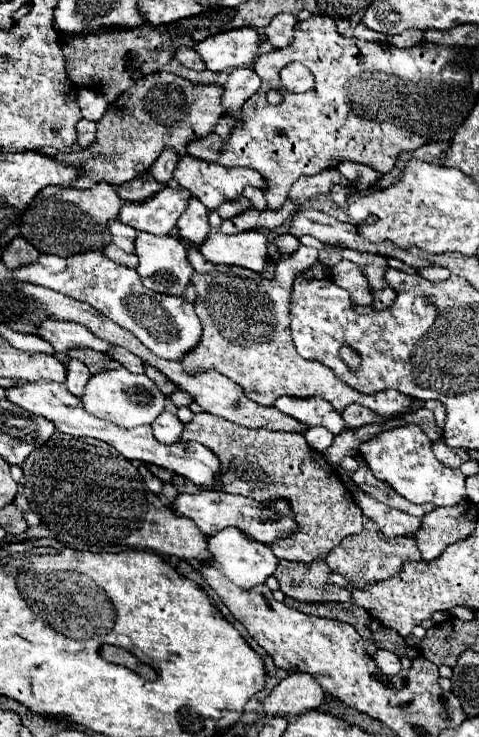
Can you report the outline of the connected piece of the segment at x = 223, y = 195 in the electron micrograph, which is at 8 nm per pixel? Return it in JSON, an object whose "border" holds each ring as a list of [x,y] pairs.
{"border":[[[189,154],[179,158],[173,178],[179,182],[179,186],[187,188],[193,196],[197,196],[209,210],[217,208],[225,200],[235,200],[237,196],[241,196],[243,188],[249,184],[255,188],[261,188],[261,184],[265,184],[265,180],[261,180],[261,176],[257,176],[257,172],[253,172],[249,168],[221,168],[221,164],[197,160]]]}

